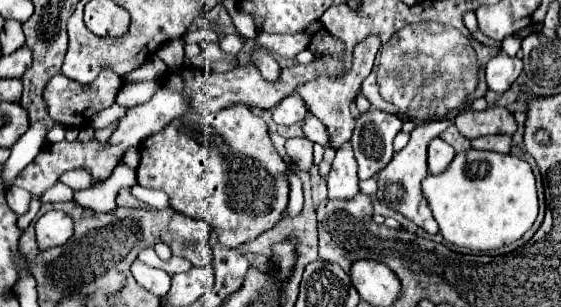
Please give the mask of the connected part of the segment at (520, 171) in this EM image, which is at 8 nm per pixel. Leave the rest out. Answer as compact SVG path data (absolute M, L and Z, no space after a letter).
M466 150L456 154L448 172L440 176L428 176L424 180L424 196L428 196L428 204L432 214L440 226L440 234L454 246L464 246L472 250L494 250L502 244L510 244L528 232L538 216L538 196L536 196L536 178L528 162L520 160L512 154L498 152L480 152Z

